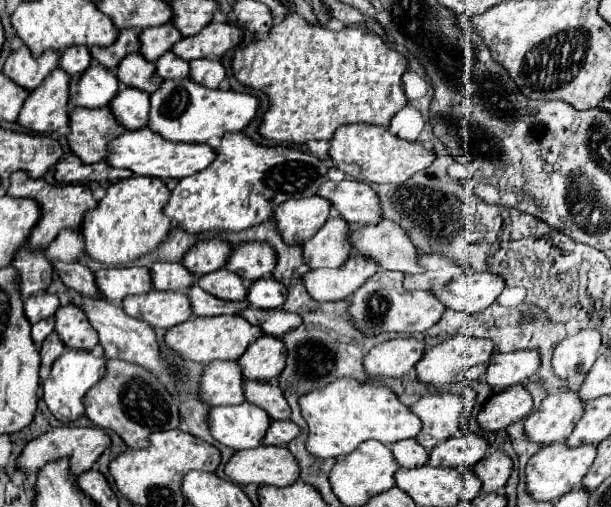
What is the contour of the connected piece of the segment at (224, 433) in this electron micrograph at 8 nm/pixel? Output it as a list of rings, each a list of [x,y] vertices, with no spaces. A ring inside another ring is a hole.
[[[248,402],[238,406],[216,406],[208,412],[208,430],[212,438],[232,450],[260,446],[268,426],[268,416]]]

